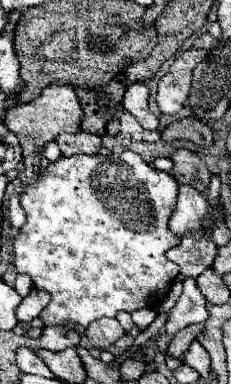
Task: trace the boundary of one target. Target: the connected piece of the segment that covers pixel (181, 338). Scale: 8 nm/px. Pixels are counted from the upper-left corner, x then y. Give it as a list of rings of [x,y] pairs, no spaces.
[[[200,323],[200,325],[190,325],[190,327],[182,329],[180,333],[176,333],[174,339],[172,339],[170,345],[168,345],[166,355],[176,357],[176,359],[182,359],[182,355],[188,351],[190,343],[194,341],[194,337],[196,337],[200,331],[202,331],[202,323]]]

